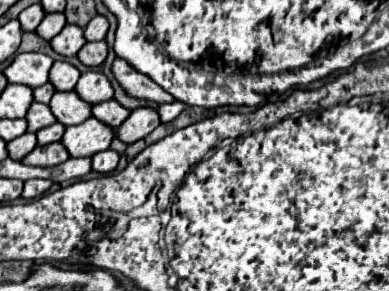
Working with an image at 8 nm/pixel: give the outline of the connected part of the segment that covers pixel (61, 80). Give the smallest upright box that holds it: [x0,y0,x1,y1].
[48,61,80,91]

